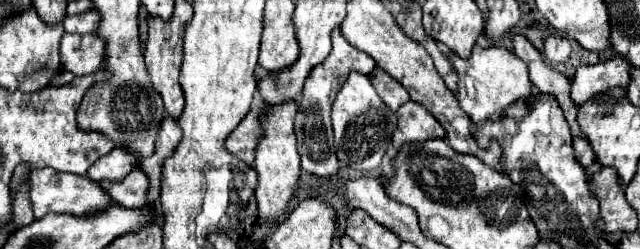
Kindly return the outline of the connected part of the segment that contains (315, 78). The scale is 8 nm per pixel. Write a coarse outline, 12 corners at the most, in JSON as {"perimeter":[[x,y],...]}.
{"perimeter":[[332,32],[304,84],[294,130],[302,170],[338,172],[332,102],[352,70],[376,62]]}

